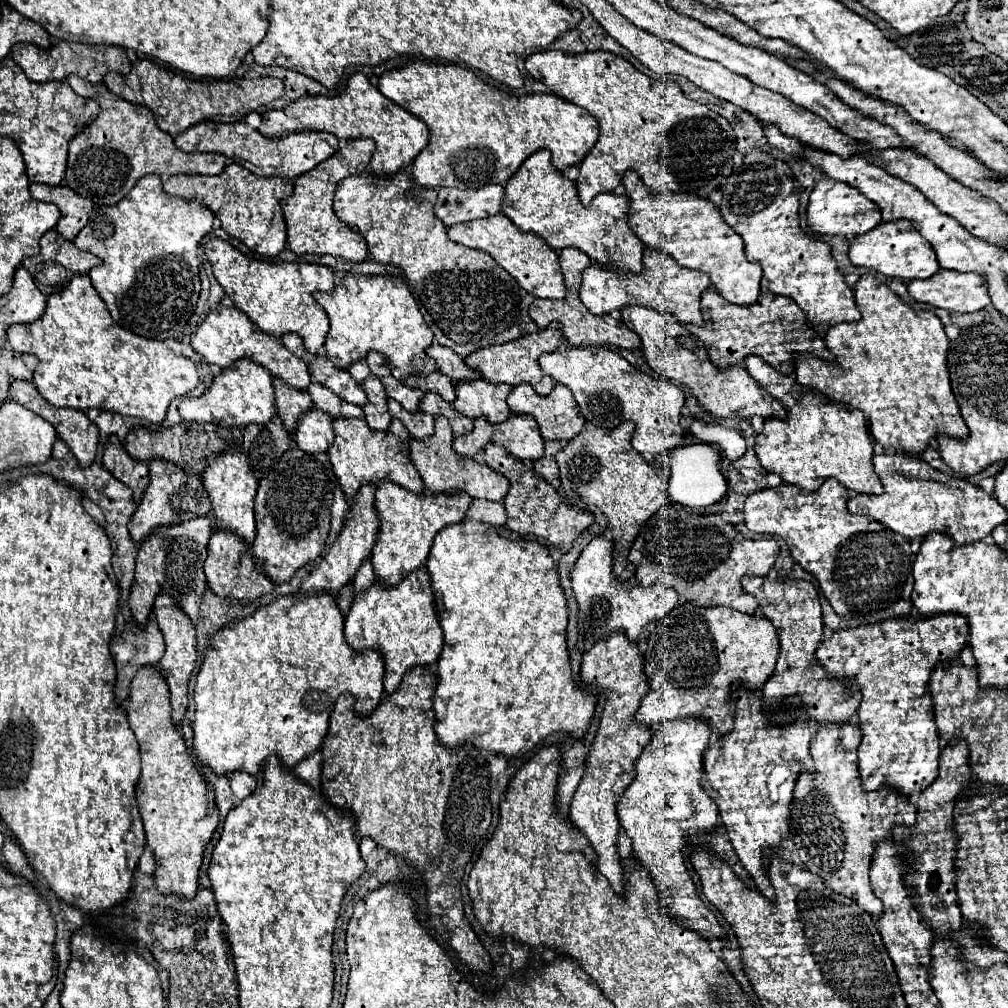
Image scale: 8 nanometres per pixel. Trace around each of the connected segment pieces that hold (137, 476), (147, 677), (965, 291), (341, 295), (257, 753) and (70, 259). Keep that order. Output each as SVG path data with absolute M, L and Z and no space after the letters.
M109 436L103 450L103 466L121 482L125 482L133 490L133 500L141 500L147 484L149 484L149 468L147 464L133 460L119 438Z
M147 664L141 668L133 682L131 682L131 696L125 704L125 712L131 724L131 730L137 736L139 750L141 750L141 778L137 784L137 802L139 802L139 812L145 824L145 834L147 834L147 846L155 854L155 884L159 892L163 894L179 894L185 898L193 898L197 892L197 876L199 868L203 862L203 852L217 830L219 824L219 808L213 800L207 798L207 782L203 774L197 770L191 750L187 748L181 728L171 722L171 700L169 700L169 686L165 682L165 676L159 666Z
M939 270L927 280L911 280L909 294L917 302L953 312L977 312L991 304L987 280L979 272L961 274L955 270Z
M347 274L333 292L315 292L315 300L325 308L331 330L325 340L327 358L337 368L349 368L359 358L365 358L369 350L377 350L387 356L395 378L403 380L409 374L433 372L435 360L427 356L425 348L433 340L431 328L425 324L415 298L411 296L403 278L385 276L359 276Z
M297 592L297 594L287 594L287 596L281 596L277 600L273 600L271 604L267 606L261 606L255 610L253 616L247 616L247 618L241 618L241 620L235 620L233 624L227 624L223 626L211 640L211 648L207 648L205 652L205 658L203 658L203 664L201 664L201 670L197 674L197 682L195 682L195 704L197 704L197 710L195 710L195 722L193 722L193 732L195 732L195 754L199 758L199 762L207 764L213 772L217 774L229 774L229 772L249 772L249 774L257 774L261 764L265 762L267 756L275 754L279 756L279 760L293 768L295 764L299 764L303 758L307 758L311 752L315 752L325 734L327 734L327 728L329 728L329 716L333 712L333 706L335 706L335 700L339 694L343 692L351 692L357 702L355 702L355 712L367 716L369 712L375 710L375 706L379 704L381 700L381 694L383 694L383 656L377 652L377 650L363 650L363 652L357 652L357 650L351 650L345 642L345 636L343 636L343 614L337 606L337 600L335 596L331 596L329 592L311 592L311 594L303 594L303 592Z
M49 230L43 238L41 238L41 252L37 256L29 256L23 258L23 266L31 272L31 276L37 282L37 288L49 296L55 294L63 288L67 288L67 284L71 282L71 278L75 274L87 274L95 264L101 264L101 260L97 256L93 256L91 252L81 252L75 248L75 244L71 240L65 240L57 230Z

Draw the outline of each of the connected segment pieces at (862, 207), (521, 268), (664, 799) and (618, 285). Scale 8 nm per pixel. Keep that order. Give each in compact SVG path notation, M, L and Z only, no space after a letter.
M821 178L811 192L809 206L807 206L807 220L813 232L819 234L841 234L847 236L849 240L873 230L875 226L881 224L881 210L875 202L871 202L867 196L863 196L857 188L833 180L833 178Z
M505 214L455 224L453 228L449 228L449 238L463 246L471 246L491 254L519 282L519 286L523 286L529 294L537 298L561 300L565 296L565 282L561 276L557 252L549 248L541 236L519 230Z
M687 716L661 724L637 760L635 780L623 792L617 804L617 816L633 842L635 858L649 870L657 896L663 900L663 904L667 904L669 912L675 914L677 920L687 928L703 936L713 934L721 938L723 930L715 914L697 896L683 858L689 836L693 836L697 830L713 830L719 822L717 804L701 786L701 756L709 744L709 738L711 728L701 716Z
M647 248L643 254L643 270L639 274L633 272L615 272L611 268L603 268L599 264L591 264L583 272L581 282L581 302L587 306L591 314L609 314L613 310L621 310L623 306L639 304L647 308L655 308L657 312L673 314L681 324L697 324L703 326L703 316L699 310L699 300L703 290L709 286L709 276L699 270L681 268L665 250Z

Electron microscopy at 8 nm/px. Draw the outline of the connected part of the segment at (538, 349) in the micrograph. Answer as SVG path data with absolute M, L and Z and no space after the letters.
M551 322L545 330L539 330L535 334L527 334L527 336L521 336L521 338L515 338L511 342L505 342L505 344L495 344L495 346L487 346L487 348L481 348L477 352L471 352L467 358L465 358L465 364L469 368L475 368L483 374L485 380L489 382L495 382L495 384L509 384L509 386L517 386L521 382L529 382L533 384L533 388L545 396L551 392L553 388L553 378L547 376L545 372L541 372L539 364L537 364L537 358L539 354L543 352L553 352L557 346L559 346L559 340L563 338L563 330L561 330L561 324L559 322Z

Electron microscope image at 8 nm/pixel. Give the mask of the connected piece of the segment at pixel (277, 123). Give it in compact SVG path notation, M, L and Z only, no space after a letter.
M355 72L347 80L347 88L337 96L303 96L281 110L263 112L261 118L263 122L259 126L259 132L269 138L281 138L303 130L325 130L335 134L339 140L363 136L373 138L375 152L371 156L371 170L375 176L399 172L401 168L411 164L429 142L427 124L419 120L415 114L403 110L399 104L385 98L375 86L371 86L367 76L361 72Z

